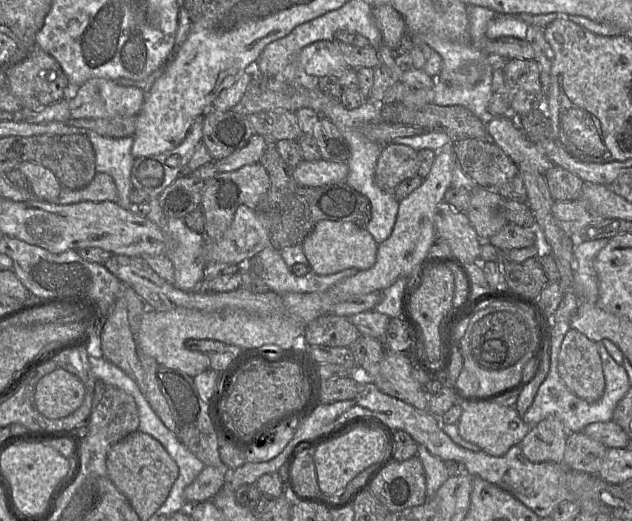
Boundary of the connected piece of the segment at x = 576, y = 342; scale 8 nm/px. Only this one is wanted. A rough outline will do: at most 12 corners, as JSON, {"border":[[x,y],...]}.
{"border":[[565,334],[558,373],[593,403],[605,389],[597,343]]}

